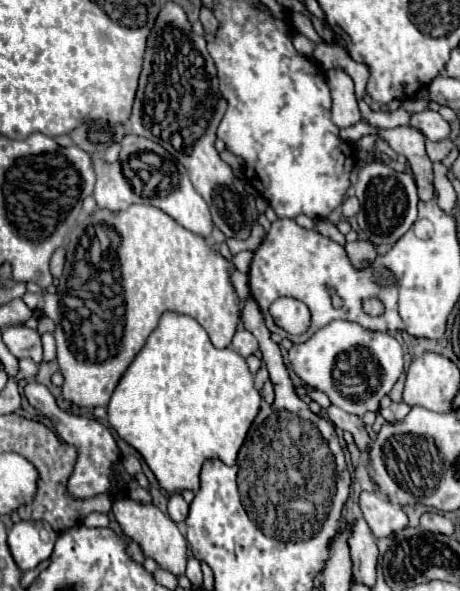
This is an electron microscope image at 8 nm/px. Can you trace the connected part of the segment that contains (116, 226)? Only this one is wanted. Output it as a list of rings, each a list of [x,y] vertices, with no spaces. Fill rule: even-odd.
[[[131,205],[125,211],[95,209],[89,217],[83,217],[69,235],[69,243],[65,247],[65,269],[59,279],[57,293],[55,297],[43,297],[43,313],[55,323],[53,337],[57,341],[57,363],[65,379],[61,397],[79,407],[105,407],[119,379],[141,351],[147,337],[155,331],[159,317],[165,311],[193,317],[209,333],[215,347],[229,347],[241,311],[239,297],[231,283],[233,269],[233,261],[215,253],[205,237],[187,231],[173,217],[153,205]],[[111,233],[119,233],[119,249],[117,241],[109,237]],[[117,255],[121,281],[117,281]]]

